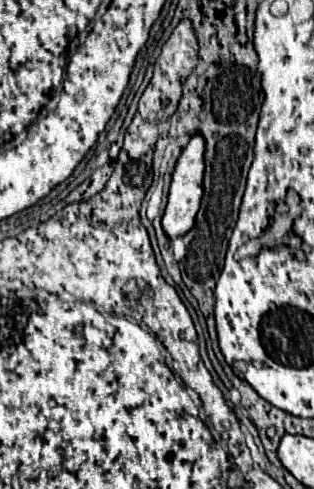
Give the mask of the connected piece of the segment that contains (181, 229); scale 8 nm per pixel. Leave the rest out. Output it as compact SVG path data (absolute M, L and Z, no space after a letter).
M193 134L185 150L181 152L175 170L173 170L173 180L171 180L171 190L169 190L169 202L163 214L163 230L167 232L169 238L183 236L189 232L195 224L195 214L201 206L203 198L203 154L205 154L205 142L201 134Z

